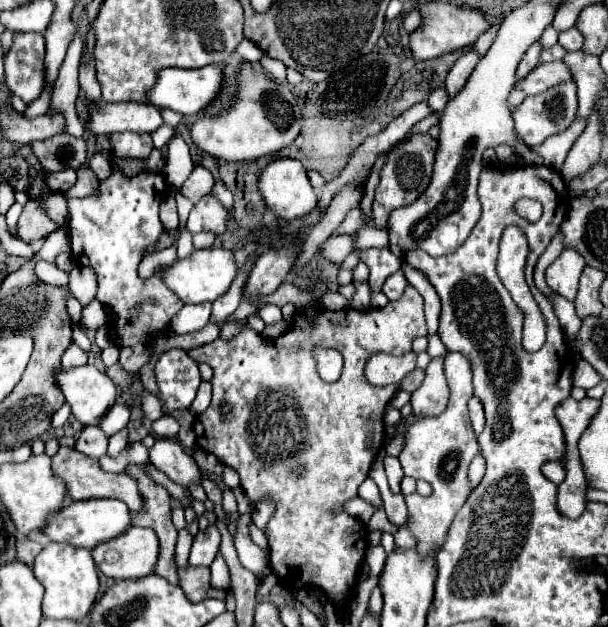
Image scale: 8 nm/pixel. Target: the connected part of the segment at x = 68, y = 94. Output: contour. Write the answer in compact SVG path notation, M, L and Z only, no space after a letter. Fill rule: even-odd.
M77 35L67 51L67 57L61 65L59 77L55 81L55 89L51 93L51 105L49 105L49 115L61 115L65 119L65 133L75 135L75 137L83 137L85 127L77 117L75 111L75 99L79 95L79 61L81 61L81 51L83 51L83 43L81 37Z

